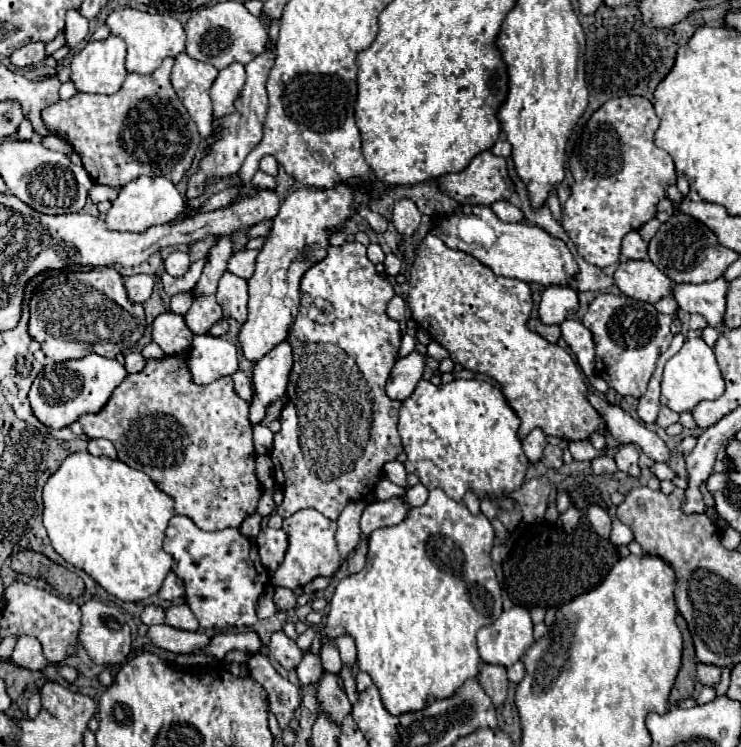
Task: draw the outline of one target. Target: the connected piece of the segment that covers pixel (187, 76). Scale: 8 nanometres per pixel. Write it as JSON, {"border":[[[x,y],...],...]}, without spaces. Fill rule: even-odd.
{"border":[[[186,53],[174,57],[174,67],[170,75],[172,87],[188,109],[194,123],[198,125],[204,139],[212,133],[212,101],[208,91],[216,77],[218,69],[210,63],[196,61]]]}

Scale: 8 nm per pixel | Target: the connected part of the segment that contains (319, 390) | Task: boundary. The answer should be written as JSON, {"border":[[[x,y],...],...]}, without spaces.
{"border":[[[344,243],[340,247],[328,247],[328,255],[314,263],[304,275],[302,275],[302,281],[300,281],[300,311],[298,311],[298,317],[294,321],[294,325],[290,327],[288,331],[288,337],[286,341],[290,343],[292,347],[292,353],[294,353],[294,365],[292,365],[292,373],[290,373],[290,383],[288,383],[288,403],[286,407],[282,409],[282,415],[280,415],[280,423],[282,423],[282,429],[274,435],[274,447],[272,447],[272,453],[270,453],[270,459],[274,463],[274,479],[276,479],[276,485],[284,491],[284,503],[282,507],[276,509],[276,513],[280,517],[290,517],[294,515],[294,511],[300,511],[300,509],[306,509],[306,507],[312,507],[316,511],[320,511],[324,517],[336,521],[338,515],[342,513],[342,509],[350,503],[350,501],[358,501],[362,499],[368,491],[374,489],[376,481],[380,481],[382,477],[382,467],[386,461],[392,461],[396,459],[400,453],[402,453],[402,441],[400,441],[400,435],[398,435],[398,409],[400,409],[400,401],[392,401],[386,393],[384,393],[384,385],[386,385],[386,379],[396,363],[396,355],[398,355],[398,349],[400,349],[400,325],[398,321],[390,319],[386,315],[386,303],[394,297],[394,287],[392,283],[388,281],[386,275],[378,273],[374,263],[366,257],[366,247],[362,243]]]}

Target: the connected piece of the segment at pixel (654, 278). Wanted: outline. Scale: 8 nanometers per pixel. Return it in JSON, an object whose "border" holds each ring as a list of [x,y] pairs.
{"border":[[[648,259],[620,263],[614,273],[614,283],[624,295],[652,305],[662,297],[672,295],[672,281]]]}

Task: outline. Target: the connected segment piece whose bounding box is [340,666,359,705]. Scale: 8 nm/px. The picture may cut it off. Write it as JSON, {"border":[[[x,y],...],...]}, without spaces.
{"border":[[[344,666],[340,671],[340,675],[344,680],[344,687],[347,697],[351,704],[354,705],[358,700],[359,692],[356,688],[353,671]]]}

